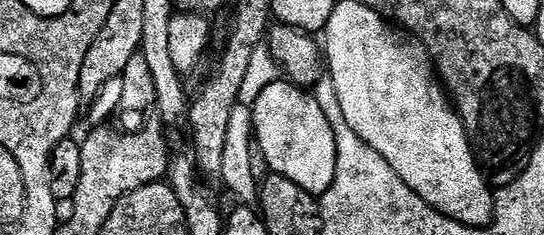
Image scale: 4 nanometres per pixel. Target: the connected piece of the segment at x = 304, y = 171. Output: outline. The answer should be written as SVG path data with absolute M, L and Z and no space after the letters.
M280 78L273 83L257 98L253 107L254 139L257 141L258 151L267 159L267 167L274 175L289 178L289 182L297 182L301 190L310 196L319 198L333 186L333 178L337 170L337 144L335 139L335 125L332 117L327 117L327 112L311 97L312 93L306 88L292 84Z

